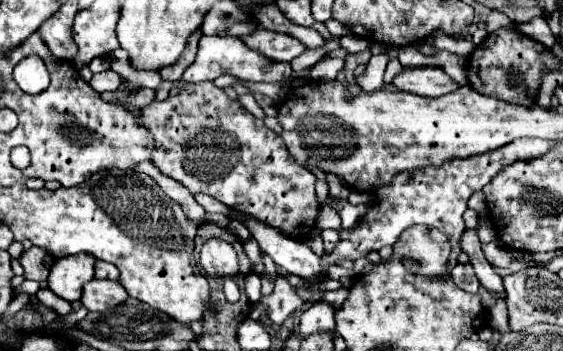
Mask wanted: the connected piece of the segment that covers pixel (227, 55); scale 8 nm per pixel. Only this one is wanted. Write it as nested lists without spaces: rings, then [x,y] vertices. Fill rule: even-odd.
[[[201,37],[199,41],[199,53],[197,59],[191,67],[185,69],[183,77],[180,81],[170,82],[164,81],[157,89],[155,89],[155,100],[164,101],[170,96],[170,92],[174,88],[179,88],[181,83],[201,83],[201,81],[213,81],[219,75],[233,75],[239,77],[243,81],[257,81],[257,83],[277,83],[277,81],[285,81],[291,77],[291,63],[279,63],[279,61],[271,61],[265,55],[261,55],[259,51],[249,49],[245,43],[241,43],[239,37]]]

